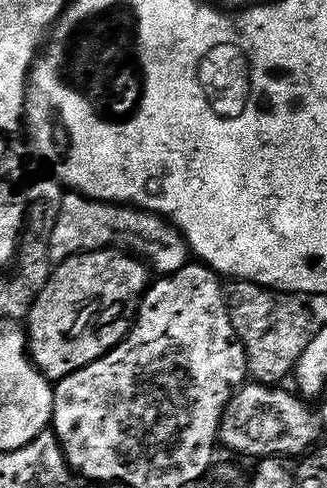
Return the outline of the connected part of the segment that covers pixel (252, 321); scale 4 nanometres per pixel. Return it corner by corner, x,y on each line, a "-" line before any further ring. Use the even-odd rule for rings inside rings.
235,282
230,285
229,292
231,321
249,357
250,379
268,386
282,385
283,379
294,373
301,354
305,354
305,346
311,341
310,307
298,295
262,288
260,284

